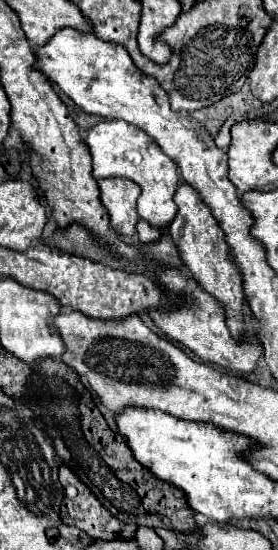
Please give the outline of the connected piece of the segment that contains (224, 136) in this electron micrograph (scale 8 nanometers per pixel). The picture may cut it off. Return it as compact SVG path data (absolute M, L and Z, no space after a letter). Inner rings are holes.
M231 120L231 122L227 122L227 124L223 124L223 126L221 126L221 130L217 132L217 136L215 136L215 146L217 146L217 148L227 150L227 146L229 146L229 142L231 142L231 136L229 136L231 126L233 126L233 120Z

